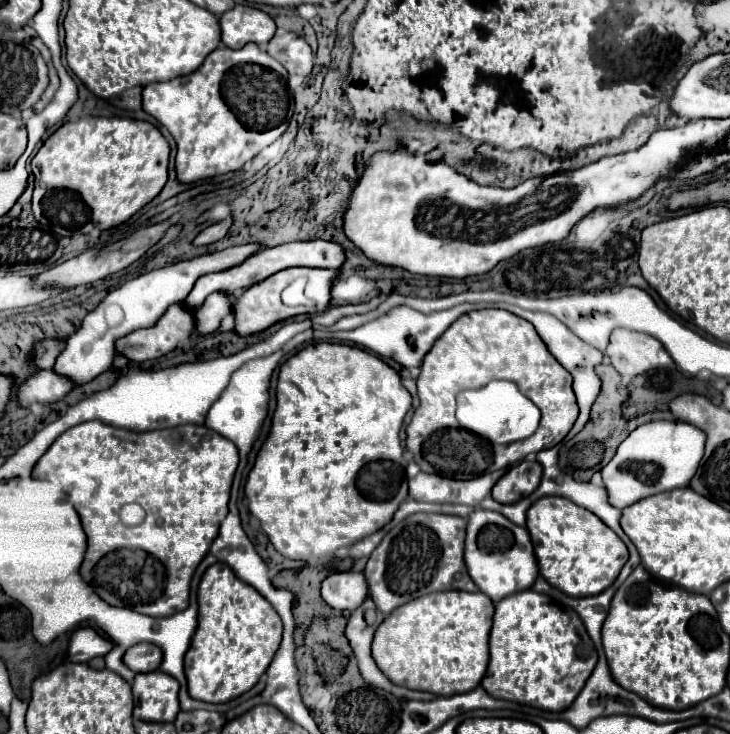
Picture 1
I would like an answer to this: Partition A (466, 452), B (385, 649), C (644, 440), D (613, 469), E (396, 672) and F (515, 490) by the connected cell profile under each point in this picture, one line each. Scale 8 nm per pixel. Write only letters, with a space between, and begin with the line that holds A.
A
B E
C D
F

